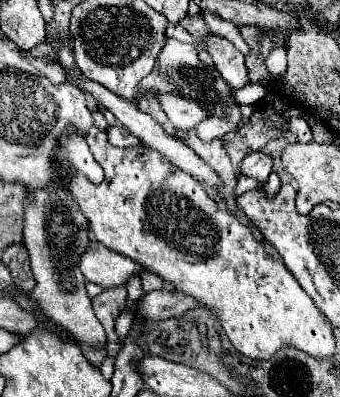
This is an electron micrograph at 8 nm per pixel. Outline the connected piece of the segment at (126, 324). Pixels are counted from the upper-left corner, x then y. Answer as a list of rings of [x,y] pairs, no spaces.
[[[129,310],[127,312],[121,312],[121,316],[115,322],[116,333],[123,339],[128,335],[131,328],[133,328],[133,314],[129,314]]]

